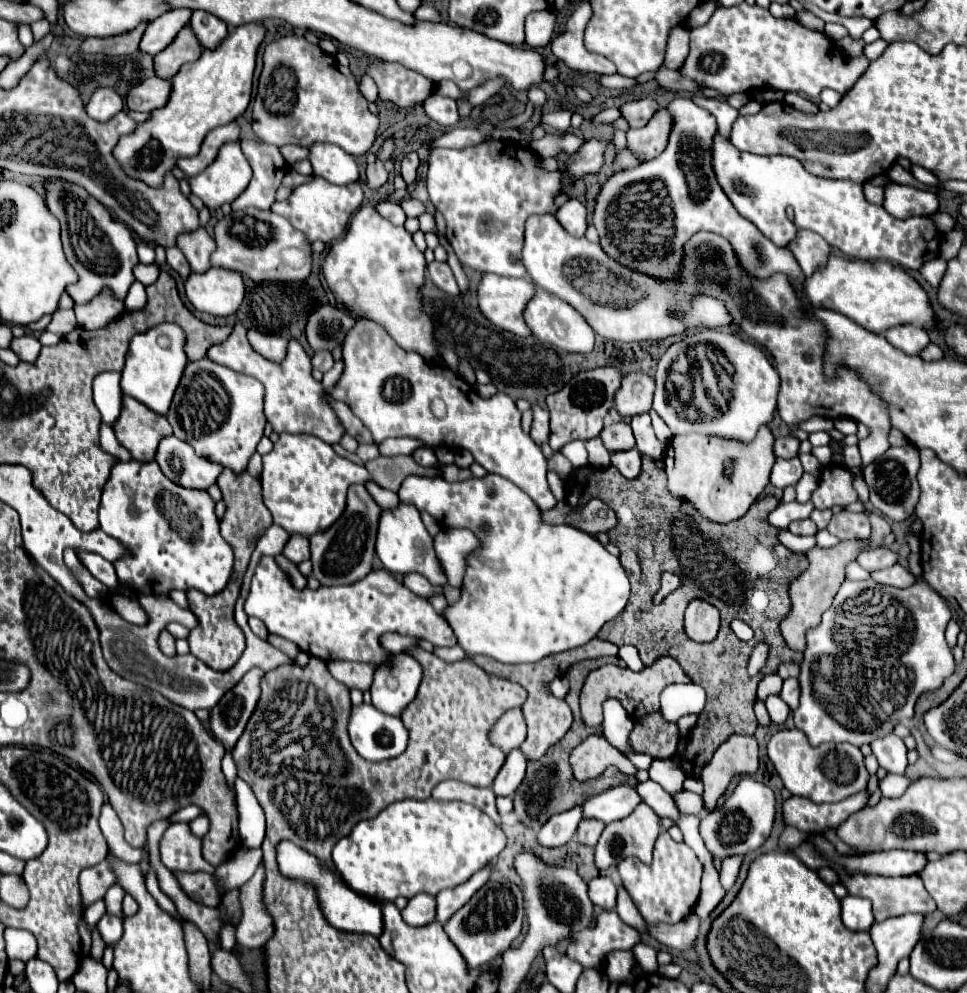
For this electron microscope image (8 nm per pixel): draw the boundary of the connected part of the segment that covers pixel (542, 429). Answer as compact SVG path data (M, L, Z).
M533 407L533 425L531 425L531 439L537 445L543 445L549 441L549 411Z

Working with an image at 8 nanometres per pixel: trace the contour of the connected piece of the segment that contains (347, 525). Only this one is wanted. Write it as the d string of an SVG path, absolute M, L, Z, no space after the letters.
M351 485L347 493L347 509L341 515L341 519L331 529L309 537L313 577L323 587L351 585L363 579L371 571L379 513L381 513L381 507L371 499L365 485Z

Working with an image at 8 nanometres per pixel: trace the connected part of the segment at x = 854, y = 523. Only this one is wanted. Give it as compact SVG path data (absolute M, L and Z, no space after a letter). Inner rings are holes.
M841 511L837 515L833 515L831 523L829 523L829 533L839 537L841 541L847 539L869 539L869 519L865 513L849 513L849 511Z

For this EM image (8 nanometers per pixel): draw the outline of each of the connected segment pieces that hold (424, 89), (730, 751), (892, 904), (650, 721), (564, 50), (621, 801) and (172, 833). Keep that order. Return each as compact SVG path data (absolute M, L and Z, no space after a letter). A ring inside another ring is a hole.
M375 63L367 73L375 79L379 97L399 107L421 103L433 93L433 83L429 79L401 67L399 63Z
M731 735L715 751L709 765L705 765L701 773L701 781L705 785L703 799L707 811L715 809L717 799L727 789L733 775L755 773L759 767L759 747L755 737Z
M833 865L833 869L839 873L841 883L847 887L849 895L865 897L873 903L873 915L877 923L885 921L887 917L899 917L905 913L929 913L935 909L935 901L927 893L921 873L913 873L905 877L881 877L881 875L851 875L849 877L841 867ZM907 899L911 899L911 907L907 907Z
M661 713L645 715L635 721L631 745L635 751L647 753L653 759L671 759L677 753L679 731L675 723L665 723Z
M577 3L575 11L571 13L565 25L565 31L551 41L551 49L559 61L563 61L567 67L575 71L611 75L615 73L615 65L609 59L589 53L583 47L583 31L589 19L591 19L589 3Z
M613 787L611 791L603 791L587 801L583 801L583 819L599 819L605 825L611 821L619 821L627 817L637 805L641 797L635 793L633 787Z
M187 823L171 825L159 843L161 861L169 871L209 871L211 865L201 857L201 839L193 837Z

